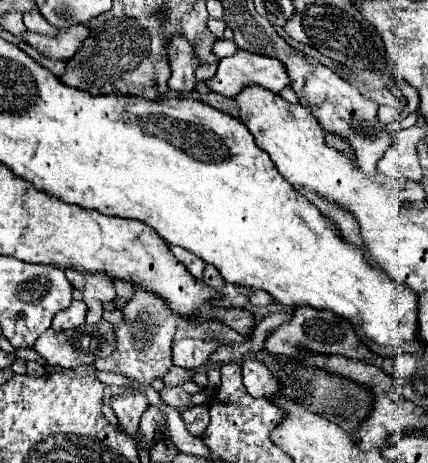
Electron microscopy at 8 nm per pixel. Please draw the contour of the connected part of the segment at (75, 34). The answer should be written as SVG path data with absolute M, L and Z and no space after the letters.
M77 24L77 26L71 26L71 28L57 28L55 36L25 30L21 34L21 38L47 58L69 60L77 52L83 38L87 38L87 28L83 24Z

